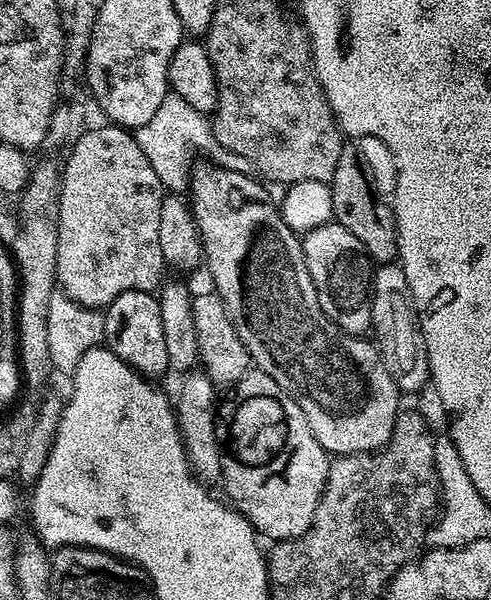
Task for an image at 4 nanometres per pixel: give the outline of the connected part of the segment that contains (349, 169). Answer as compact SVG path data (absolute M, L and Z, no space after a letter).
M350 145L343 146L340 161L336 161L336 173L330 178L332 193L333 222L344 225L375 264L395 262L398 258L398 236L394 230L394 216L389 210L378 207L378 199L366 180L366 171Z

